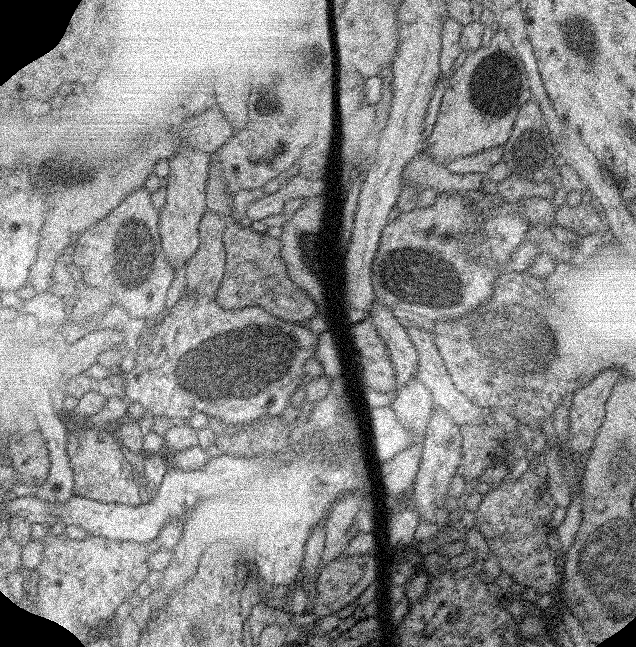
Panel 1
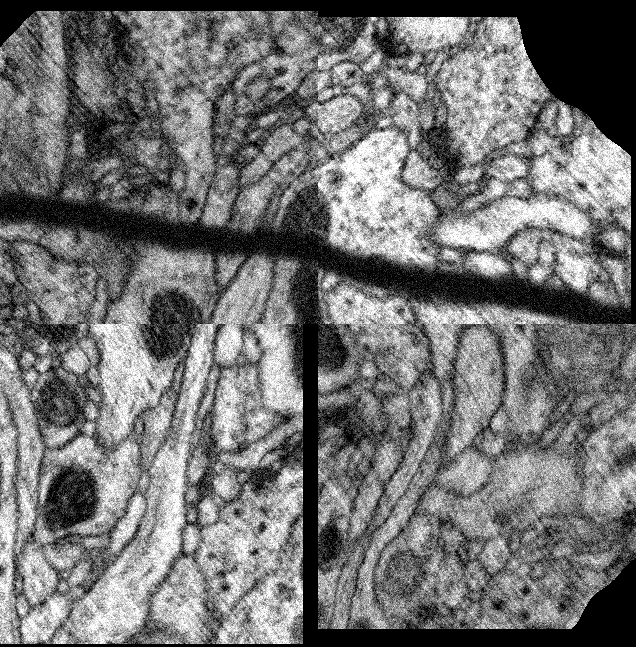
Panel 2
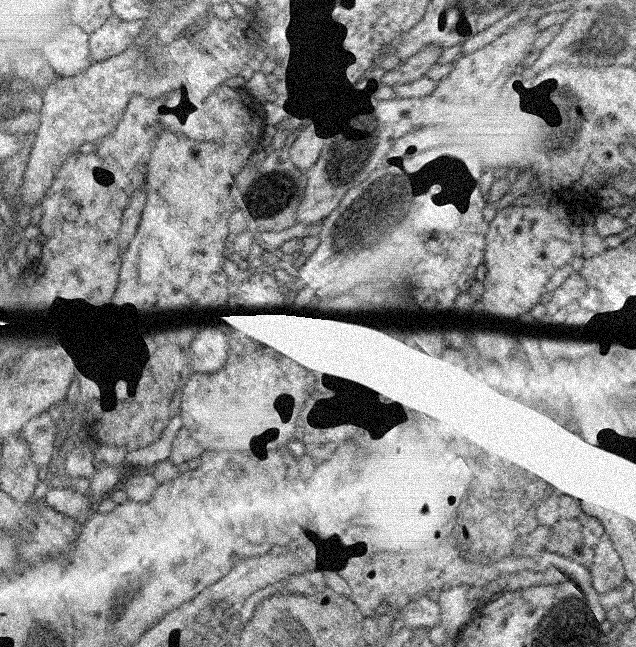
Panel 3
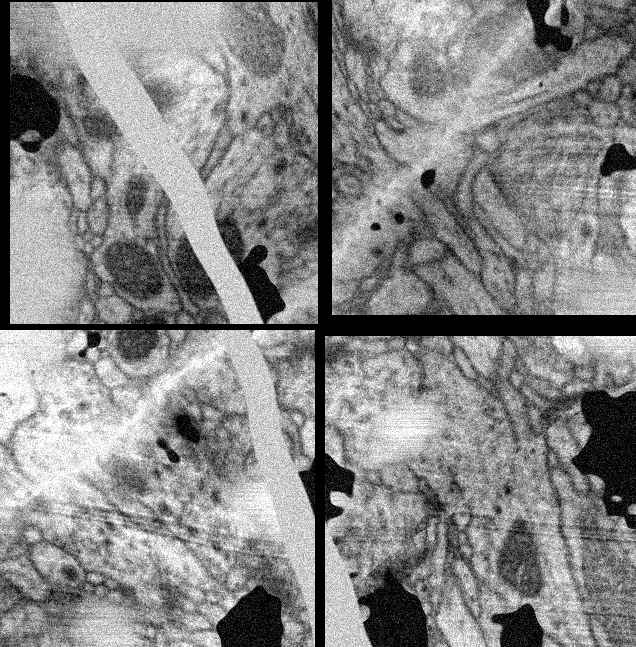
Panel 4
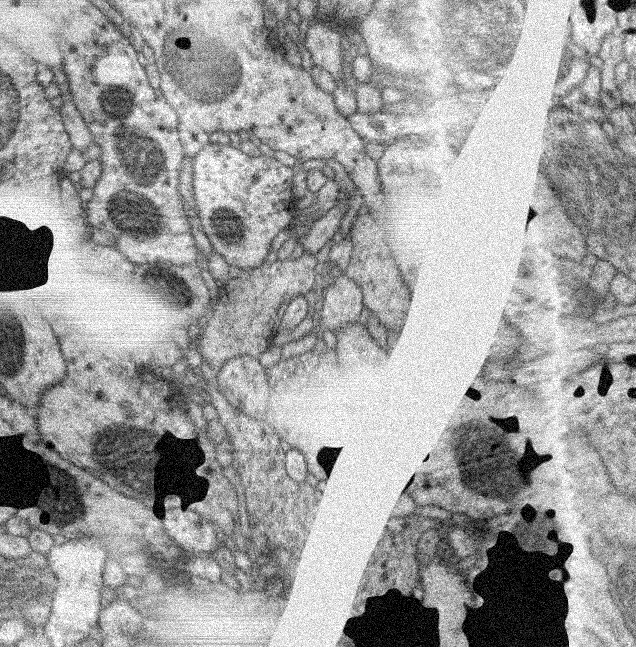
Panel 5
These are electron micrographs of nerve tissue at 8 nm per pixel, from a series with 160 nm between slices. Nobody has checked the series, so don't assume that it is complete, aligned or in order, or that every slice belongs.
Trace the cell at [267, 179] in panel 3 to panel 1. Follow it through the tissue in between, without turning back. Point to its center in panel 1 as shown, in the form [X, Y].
[449, 399]

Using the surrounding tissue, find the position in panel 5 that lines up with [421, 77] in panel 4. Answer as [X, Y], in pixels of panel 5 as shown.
[400, 51]

